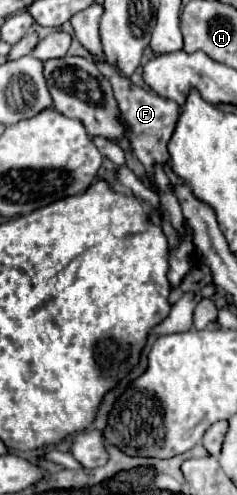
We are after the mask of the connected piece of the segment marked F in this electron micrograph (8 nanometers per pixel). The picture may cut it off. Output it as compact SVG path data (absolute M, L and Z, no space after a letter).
M101 62L99 64L99 70L101 74L113 84L113 92L115 92L115 100L117 100L117 106L119 106L119 112L121 112L121 122L127 126L127 140L131 142L131 148L133 148L133 154L141 160L141 164L147 168L149 172L149 178L151 178L151 170L153 170L153 164L155 162L167 162L169 160L169 152L167 152L167 144L173 136L173 130L175 130L175 124L179 120L179 106L167 98L161 98L157 94L151 94L151 92L145 92L143 88L139 86L133 86L129 82L129 78L121 76L113 66Z

